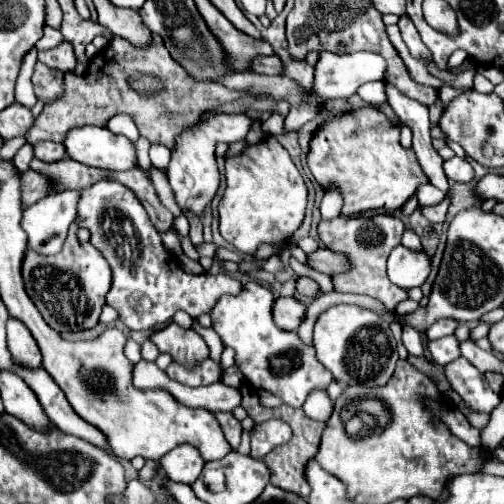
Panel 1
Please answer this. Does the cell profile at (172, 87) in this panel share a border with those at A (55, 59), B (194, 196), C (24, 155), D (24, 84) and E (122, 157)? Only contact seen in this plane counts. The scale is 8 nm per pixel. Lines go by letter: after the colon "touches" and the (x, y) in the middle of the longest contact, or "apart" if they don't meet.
A: touches (54, 68)
B: touches (183, 131)
C: touches (32, 148)
D: touches (31, 82)
E: touches (77, 127)

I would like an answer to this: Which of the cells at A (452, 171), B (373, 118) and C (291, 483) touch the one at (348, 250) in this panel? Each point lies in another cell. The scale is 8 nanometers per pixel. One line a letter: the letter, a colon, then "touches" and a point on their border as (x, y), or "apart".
A: apart
B: touches (366, 214)
C: apart

